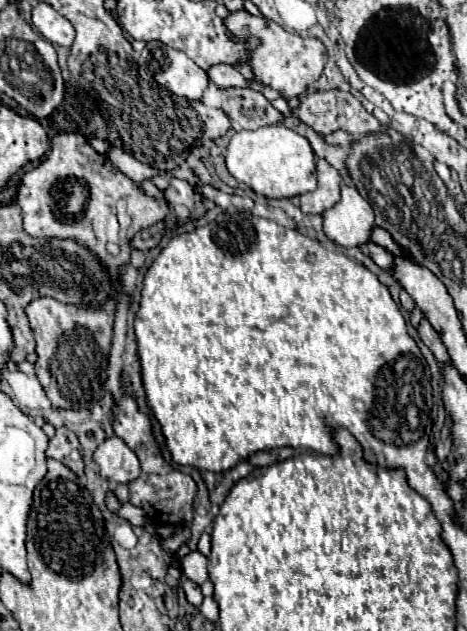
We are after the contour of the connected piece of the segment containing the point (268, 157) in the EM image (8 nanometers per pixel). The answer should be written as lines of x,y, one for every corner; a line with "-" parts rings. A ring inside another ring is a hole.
267,125
255,131
237,131
229,141
225,161
229,173
239,183
245,183
255,193
271,199
295,197
317,187
315,155
309,141
283,125

